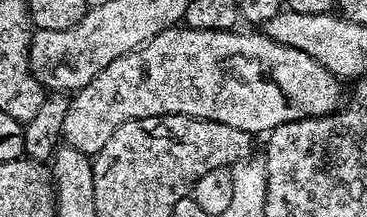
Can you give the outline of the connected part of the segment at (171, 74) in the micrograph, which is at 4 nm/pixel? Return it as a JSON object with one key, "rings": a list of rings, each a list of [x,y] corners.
{"rings":[[[174,27],[163,31],[159,35],[155,35],[155,39],[151,39],[142,45],[140,49],[132,49],[127,55],[119,55],[119,59],[115,59],[115,63],[107,63],[107,67],[103,67],[103,71],[99,75],[95,75],[95,79],[91,79],[91,83],[87,83],[76,94],[76,101],[70,104],[67,115],[63,119],[63,127],[61,128],[61,136],[64,144],[70,149],[79,151],[86,155],[95,155],[103,147],[103,143],[107,143],[107,139],[111,139],[111,135],[115,135],[115,131],[123,123],[134,121],[140,117],[158,117],[159,115],[187,115],[188,117],[200,117],[207,121],[218,121],[227,127],[235,127],[239,131],[250,135],[268,134],[275,127],[279,127],[288,121],[297,121],[300,117],[324,117],[327,113],[336,113],[341,101],[341,85],[342,82],[327,67],[323,67],[323,63],[319,63],[315,59],[311,59],[311,55],[299,51],[290,45],[279,43],[275,39],[265,36],[261,31],[249,31],[253,33],[241,33],[242,31],[230,31],[227,29],[190,29],[188,27]]]}

